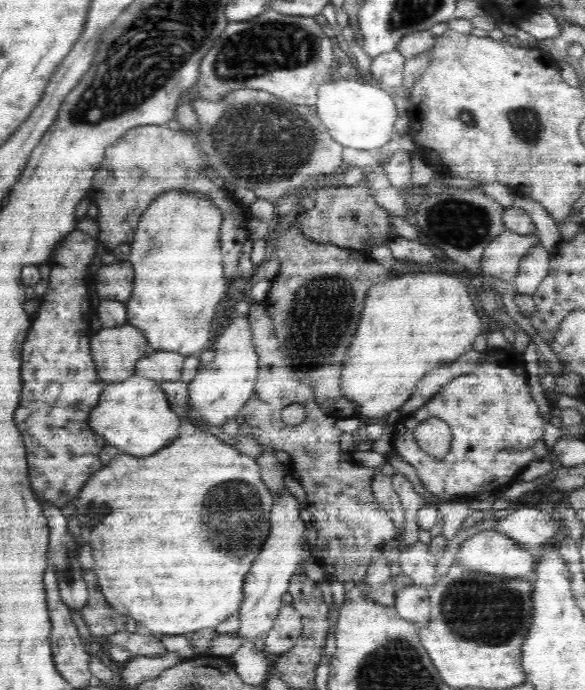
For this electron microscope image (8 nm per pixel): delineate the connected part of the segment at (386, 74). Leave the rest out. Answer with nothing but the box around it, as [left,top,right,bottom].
[370,49,405,89]

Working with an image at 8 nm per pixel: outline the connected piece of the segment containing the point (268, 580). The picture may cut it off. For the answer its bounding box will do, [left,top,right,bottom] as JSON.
[238,490,306,641]

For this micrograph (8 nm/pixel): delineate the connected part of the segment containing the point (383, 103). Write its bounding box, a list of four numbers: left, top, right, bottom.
[315,74,397,150]

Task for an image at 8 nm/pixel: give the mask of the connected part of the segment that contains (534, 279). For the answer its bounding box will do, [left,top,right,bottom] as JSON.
[513,244,550,294]

